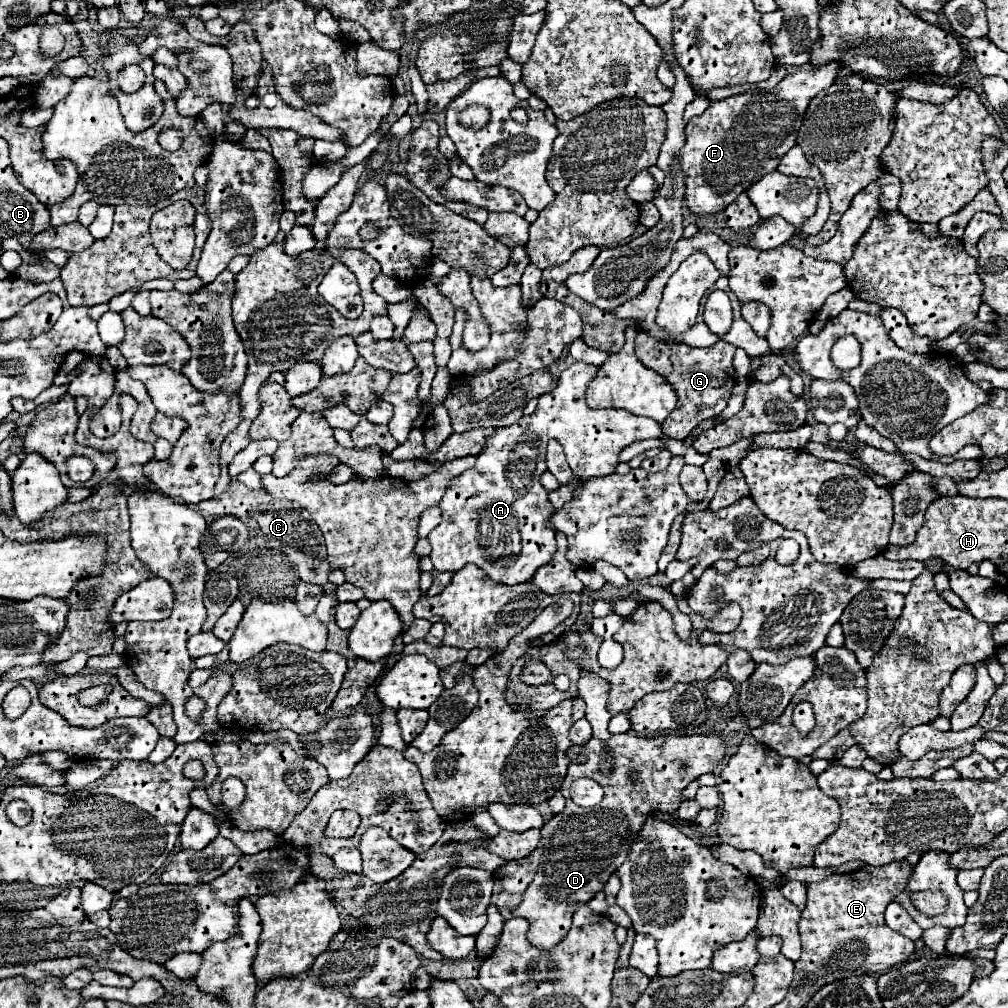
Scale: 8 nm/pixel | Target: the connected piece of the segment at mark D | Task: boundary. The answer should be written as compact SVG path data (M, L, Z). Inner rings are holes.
M616 734L613 735L608 744L592 738L590 742L586 742L584 746L570 746L568 748L568 758L572 760L568 766L568 774L562 782L562 796L566 798L566 808L556 814L552 820L548 820L542 828L542 838L538 848L532 852L532 856L518 860L516 866L508 866L508 862L504 866L500 866L494 872L494 894L492 894L492 904L498 908L498 912L502 914L504 920L510 918L526 918L530 922L530 930L526 934L528 942L540 950L550 950L552 946L556 946L568 932L570 924L572 924L572 914L576 912L576 908L580 904L586 904L588 900L592 900L608 882L608 878L624 864L626 860L626 838L638 834L646 822L646 818L650 814L662 812L662 814L670 814L674 820L678 820L678 808L682 804L682 792L684 788L700 778L702 774L708 774L714 770L714 766L718 766L724 758L726 746L720 740L720 736L710 734L710 736L656 736L656 738L640 738L634 734ZM611 747L611 754L615 757L615 766L610 776L604 776L598 770L598 762L602 758L602 752ZM578 754L586 754L588 762L586 764L578 764L574 758ZM636 774L636 782L632 782L628 776ZM576 778L592 778L596 780L602 788L604 788L604 800L594 806L594 808L582 808L572 804L570 800L570 784Z

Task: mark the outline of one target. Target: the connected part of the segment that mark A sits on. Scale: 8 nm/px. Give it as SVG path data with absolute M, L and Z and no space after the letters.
M574 362L570 368L566 368L558 380L556 390L550 394L544 394L538 398L538 408L532 416L522 416L516 424L508 428L496 428L492 436L488 436L482 452L478 454L476 466L462 472L460 476L452 478L448 482L448 488L440 500L442 508L442 522L430 532L428 540L432 544L432 564L438 572L458 572L466 564L476 564L482 568L492 580L508 586L524 584L528 582L536 568L546 566L554 552L556 552L556 530L550 524L552 514L556 508L548 500L548 490L540 484L540 476L546 472L546 444L552 438L562 440L568 464L572 472L580 478L590 476L606 476L612 474L618 466L618 454L622 448L626 448L632 442L646 440L646 438L658 438L662 434L660 426L654 420L632 416L624 410L592 410L588 408L584 394L588 390L588 384L594 380L598 368Z

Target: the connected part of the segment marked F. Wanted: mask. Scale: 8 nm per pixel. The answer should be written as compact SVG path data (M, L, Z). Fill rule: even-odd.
M828 64L822 68L808 66L806 70L796 70L794 74L788 74L772 90L752 90L746 94L730 96L722 102L712 102L704 114L694 116L688 122L686 144L680 154L680 162L684 168L684 176L686 176L686 200L684 202L690 208L690 212L694 212L698 216L722 212L728 204L732 204L736 200L738 194L746 192L762 176L774 172L778 168L782 156L796 144L796 134L798 134L798 128L802 124L804 112L806 112L810 100L818 92L822 92L834 84L838 70L840 70L840 66L836 66L836 64Z

